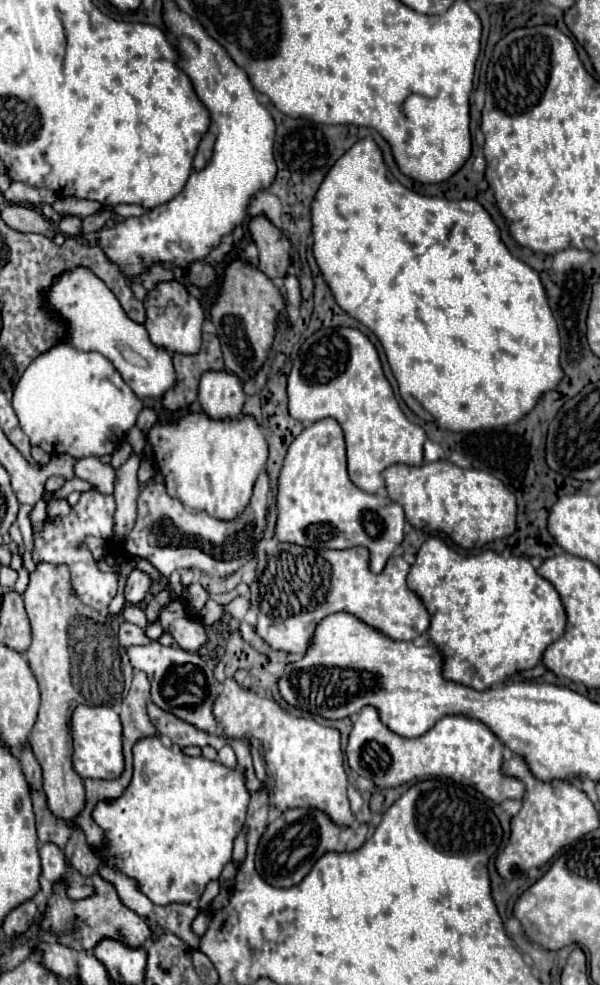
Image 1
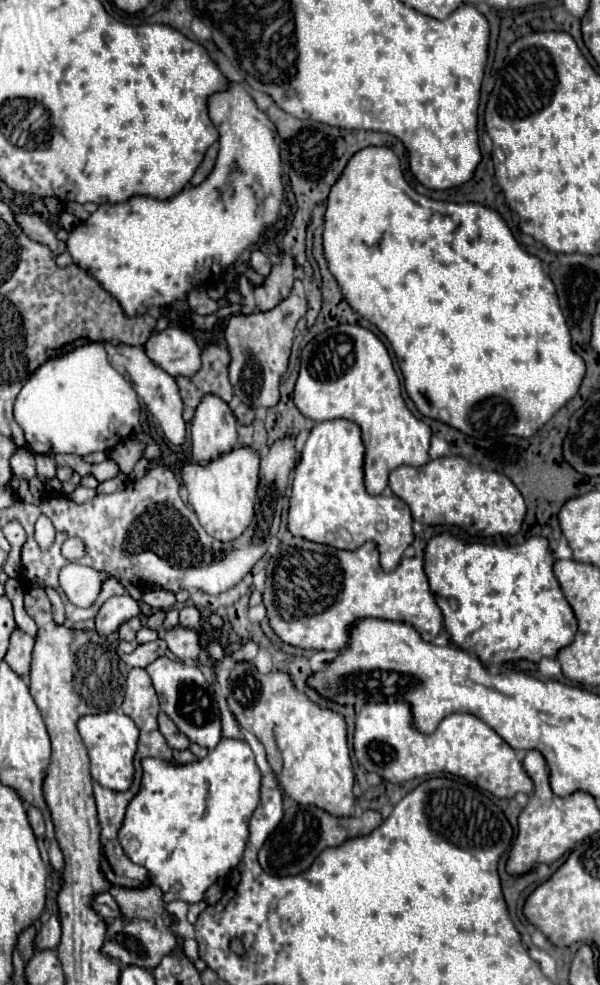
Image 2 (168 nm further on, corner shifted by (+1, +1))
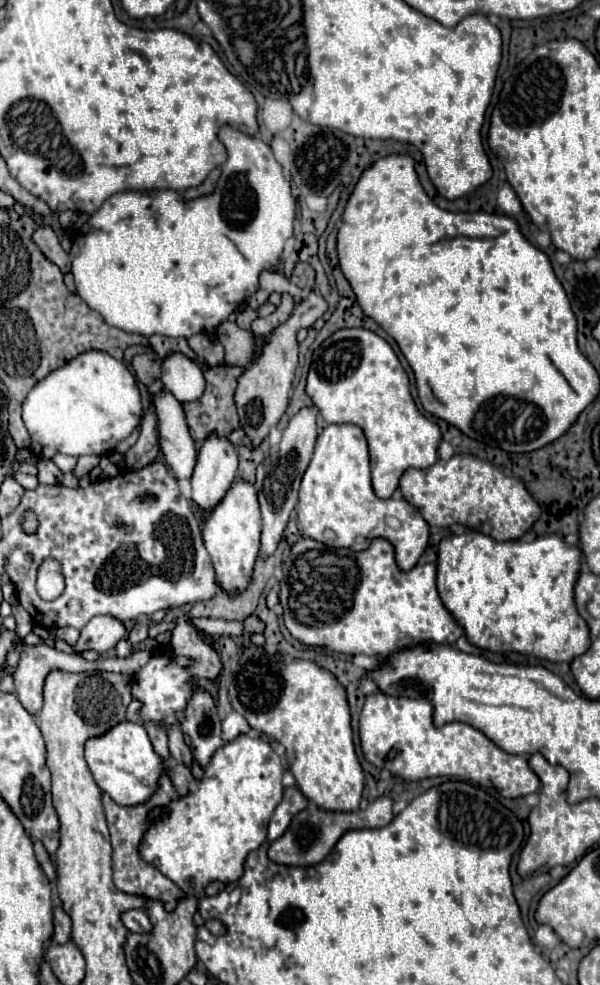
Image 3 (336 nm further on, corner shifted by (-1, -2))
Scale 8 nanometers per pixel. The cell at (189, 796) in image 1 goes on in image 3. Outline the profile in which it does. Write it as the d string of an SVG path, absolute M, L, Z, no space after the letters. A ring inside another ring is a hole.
M241 735L215 751L209 765L205 767L203 775L203 789L197 793L189 793L183 797L175 797L169 801L169 807L153 807L149 817L149 827L141 839L139 855L149 863L155 865L165 877L169 877L187 897L205 897L205 887L213 881L233 883L243 875L243 863L249 851L255 851L267 837L267 823L283 797L281 785L283 767L279 755L271 749L267 741L261 737Z

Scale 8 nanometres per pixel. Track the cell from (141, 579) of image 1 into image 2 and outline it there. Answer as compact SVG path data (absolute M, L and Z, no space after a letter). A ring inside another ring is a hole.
M129 594L113 596L99 608L95 616L95 630L101 636L109 636L133 616L139 616L139 604Z

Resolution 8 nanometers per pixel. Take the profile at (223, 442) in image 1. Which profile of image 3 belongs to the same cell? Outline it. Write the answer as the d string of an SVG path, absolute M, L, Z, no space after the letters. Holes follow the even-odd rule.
M235 479L233 487L225 493L225 499L209 511L209 515L201 515L203 521L203 541L211 555L217 581L225 591L245 589L249 583L249 575L259 557L259 535L261 535L261 511L257 501L257 491L253 483L245 483L243 479Z

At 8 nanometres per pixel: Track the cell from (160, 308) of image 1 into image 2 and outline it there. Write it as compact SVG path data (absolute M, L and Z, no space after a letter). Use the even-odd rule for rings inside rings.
M167 328L147 340L147 356L169 376L193 376L201 368L201 350L189 330Z

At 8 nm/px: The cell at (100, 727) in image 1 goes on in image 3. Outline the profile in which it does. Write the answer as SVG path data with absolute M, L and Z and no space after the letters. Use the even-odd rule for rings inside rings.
M131 721L117 723L117 727L111 727L105 735L89 739L85 743L85 759L99 789L111 795L111 799L119 805L145 803L155 791L157 779L163 771L161 757L153 751L147 731Z

